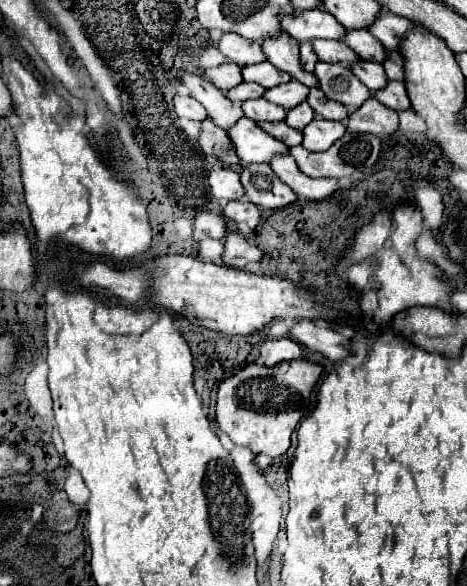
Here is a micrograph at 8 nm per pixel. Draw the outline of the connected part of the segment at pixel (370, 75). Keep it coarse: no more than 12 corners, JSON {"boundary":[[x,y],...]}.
{"boundary":[[372,61],[350,67],[352,73],[372,91],[388,85],[384,67]]}

